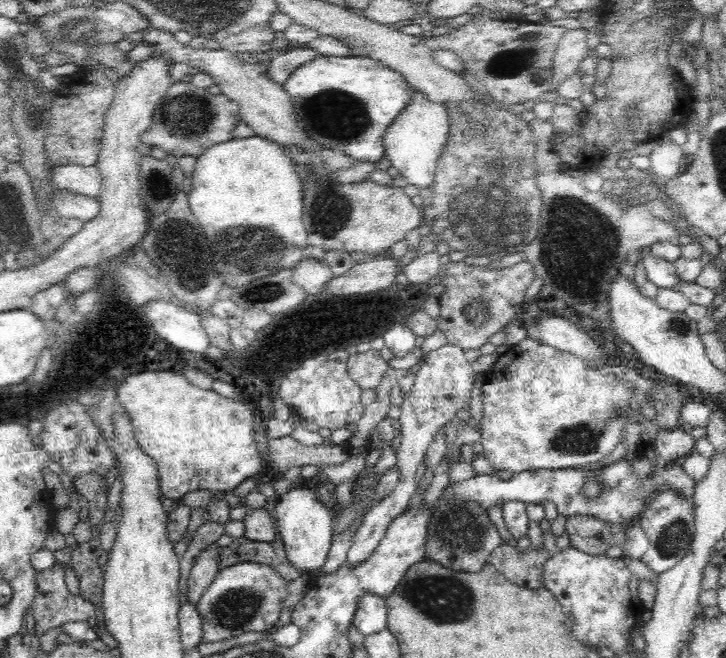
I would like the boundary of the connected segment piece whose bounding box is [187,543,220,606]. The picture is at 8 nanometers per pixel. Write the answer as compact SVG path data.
M217 543L208 545L195 558L190 576L188 578L187 601L193 606L198 604L200 596L208 590L208 586L212 584L212 580L216 578L217 570Z

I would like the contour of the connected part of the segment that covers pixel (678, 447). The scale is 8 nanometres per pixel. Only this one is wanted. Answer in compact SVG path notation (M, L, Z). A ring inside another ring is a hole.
M679 425L674 430L659 428L654 450L665 461L682 461L695 449L695 444L696 439Z

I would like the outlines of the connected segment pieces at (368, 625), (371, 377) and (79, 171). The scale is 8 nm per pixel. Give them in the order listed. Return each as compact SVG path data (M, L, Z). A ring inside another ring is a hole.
M365 595L355 614L353 625L366 638L387 629L388 608L385 598Z
M370 349L364 354L349 355L347 362L348 374L362 390L375 388L389 367L378 350Z
M54 166L52 181L55 190L62 189L90 198L98 198L101 191L101 175L97 166Z

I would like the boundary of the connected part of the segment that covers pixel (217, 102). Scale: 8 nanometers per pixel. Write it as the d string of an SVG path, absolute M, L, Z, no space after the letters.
M175 81L153 112L148 130L143 133L141 142L158 146L174 156L198 158L214 145L233 140L233 130L240 122L240 107L224 94L214 96L198 88L191 82Z

